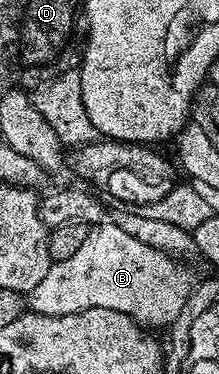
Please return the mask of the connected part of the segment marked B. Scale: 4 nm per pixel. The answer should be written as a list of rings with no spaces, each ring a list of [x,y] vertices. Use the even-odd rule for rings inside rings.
[[[110,223],[94,224],[75,255],[52,262],[47,275],[43,275],[43,279],[39,279],[39,283],[27,295],[27,305],[32,312],[56,317],[84,309],[110,309],[127,315],[138,325],[153,331],[172,326],[185,306],[181,302],[181,277],[161,277],[161,251],[141,243],[136,237],[127,235],[122,228]]]

